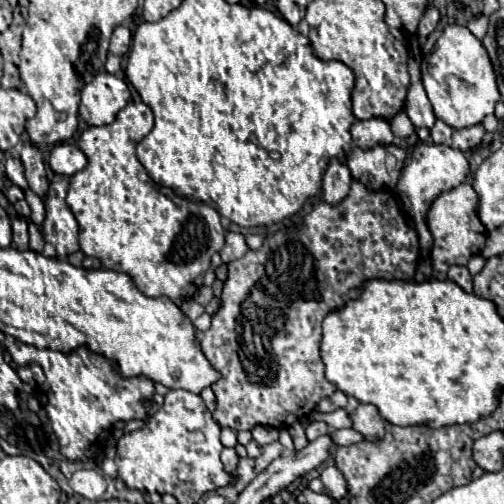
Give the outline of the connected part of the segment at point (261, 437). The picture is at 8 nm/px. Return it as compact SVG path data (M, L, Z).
M256 425L252 429L252 435L254 435L254 441L260 447L264 447L264 445L268 445L268 443L272 443L272 441L278 439L278 431L274 427L264 427L264 425Z

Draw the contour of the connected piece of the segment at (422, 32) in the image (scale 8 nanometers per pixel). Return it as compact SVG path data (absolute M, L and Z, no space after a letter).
M428 7L426 13L424 13L424 17L420 19L418 35L420 35L420 37L428 37L428 35L436 29L438 21L440 21L440 13L438 13L438 9L436 9L436 7Z

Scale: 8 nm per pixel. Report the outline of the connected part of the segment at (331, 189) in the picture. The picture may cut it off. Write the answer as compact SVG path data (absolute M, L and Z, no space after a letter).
M334 157L324 173L324 179L322 179L324 201L328 201L332 205L340 203L348 195L350 183L352 183L352 175L350 175L348 165Z

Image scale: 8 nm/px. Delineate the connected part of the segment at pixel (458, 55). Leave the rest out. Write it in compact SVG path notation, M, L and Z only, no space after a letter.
M450 23L442 29L434 47L436 49L426 55L422 63L422 83L436 117L454 129L482 123L486 115L494 113L494 105L500 101L496 73L484 45L468 31L468 27Z

